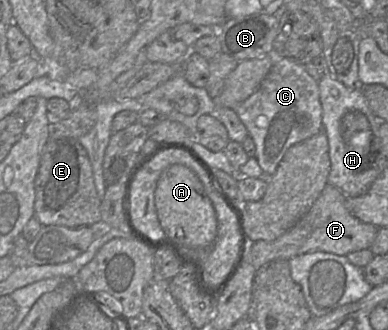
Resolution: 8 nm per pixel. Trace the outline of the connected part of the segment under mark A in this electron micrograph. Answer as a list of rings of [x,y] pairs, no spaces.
[[[175,164],[160,175],[154,194],[155,207],[165,238],[183,253],[209,249],[217,237],[217,217],[212,202],[197,175],[184,165]]]

